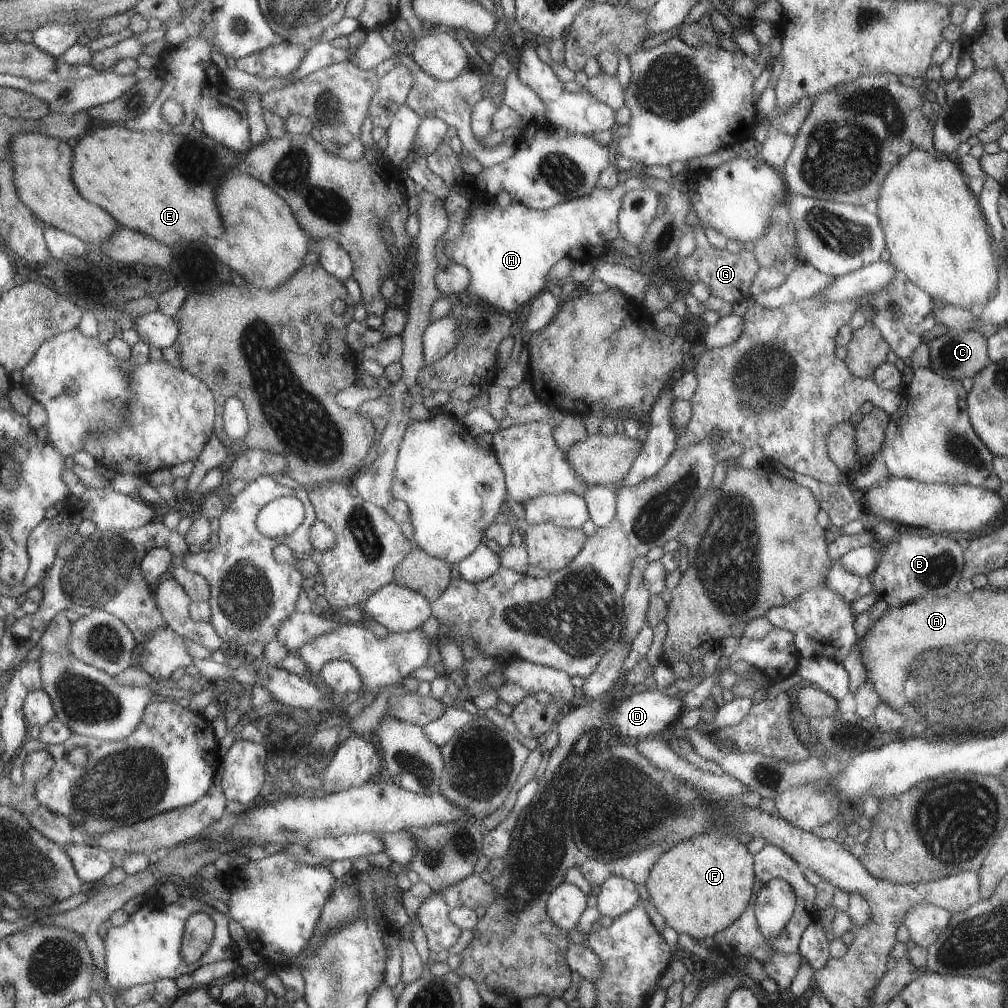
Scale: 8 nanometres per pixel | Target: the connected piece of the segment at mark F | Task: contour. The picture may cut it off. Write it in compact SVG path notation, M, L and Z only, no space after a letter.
M711 832L675 843L665 850L653 862L644 885L649 894L649 901L663 918L665 926L669 926L677 934L687 934L695 942L701 943L705 936L713 936L723 930L743 912L751 900L753 882L752 854L747 851L746 845L736 838Z

